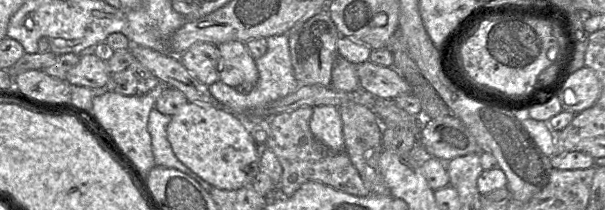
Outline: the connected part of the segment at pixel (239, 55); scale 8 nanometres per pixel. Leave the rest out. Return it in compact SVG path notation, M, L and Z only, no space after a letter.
M231 41L217 46L219 51L219 81L236 88L243 83L256 84L259 78L255 59L249 53L246 44Z

